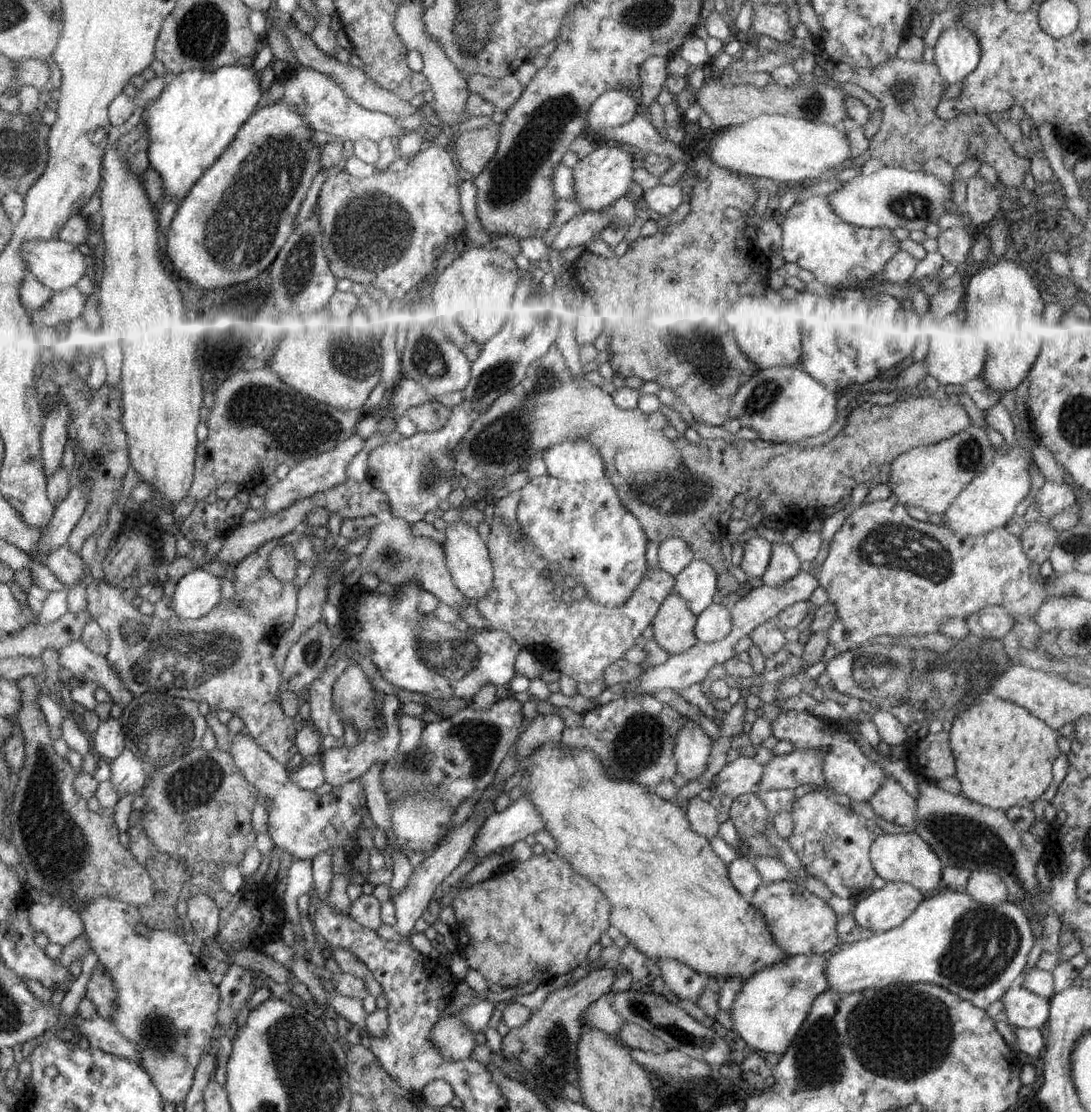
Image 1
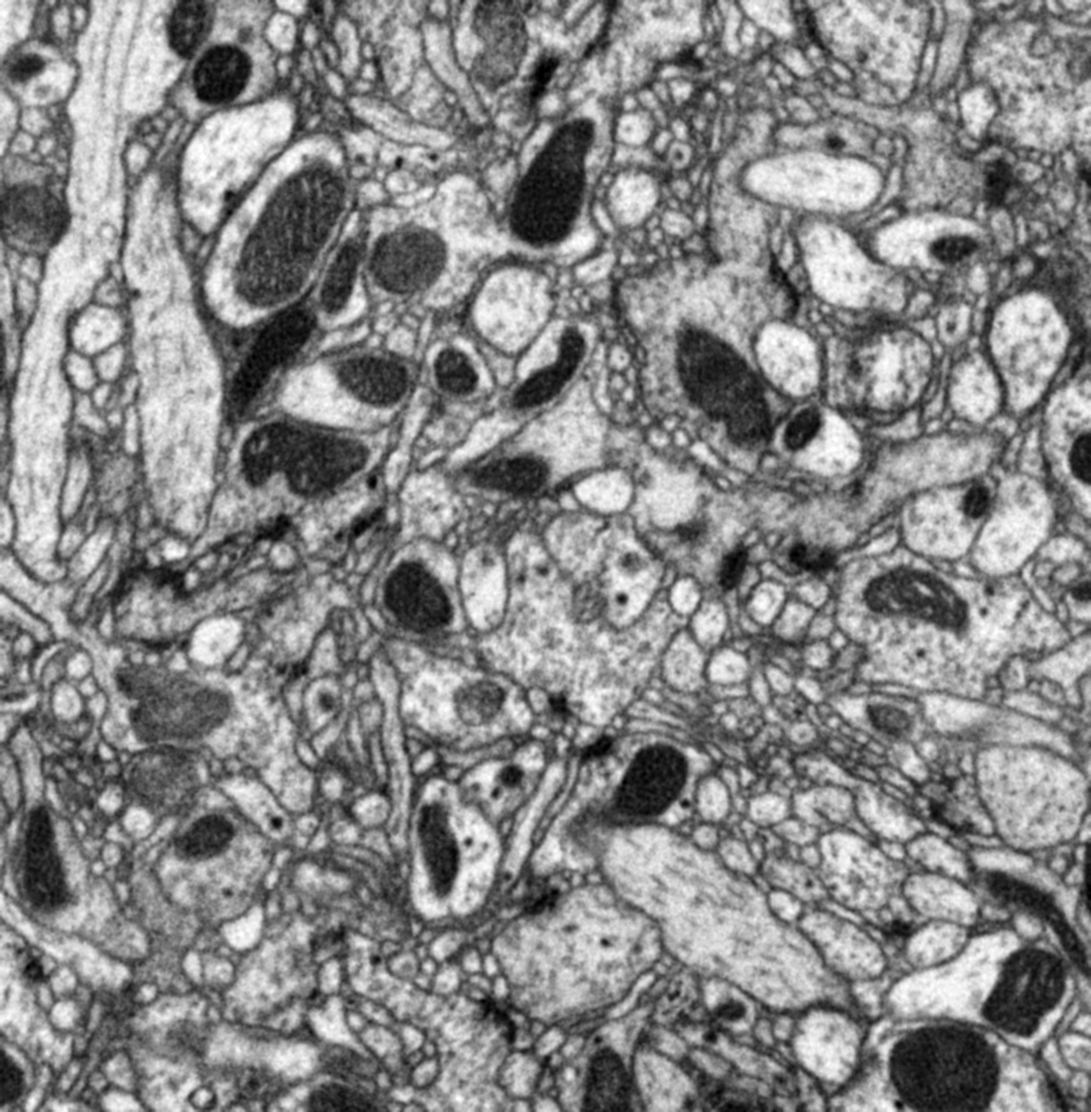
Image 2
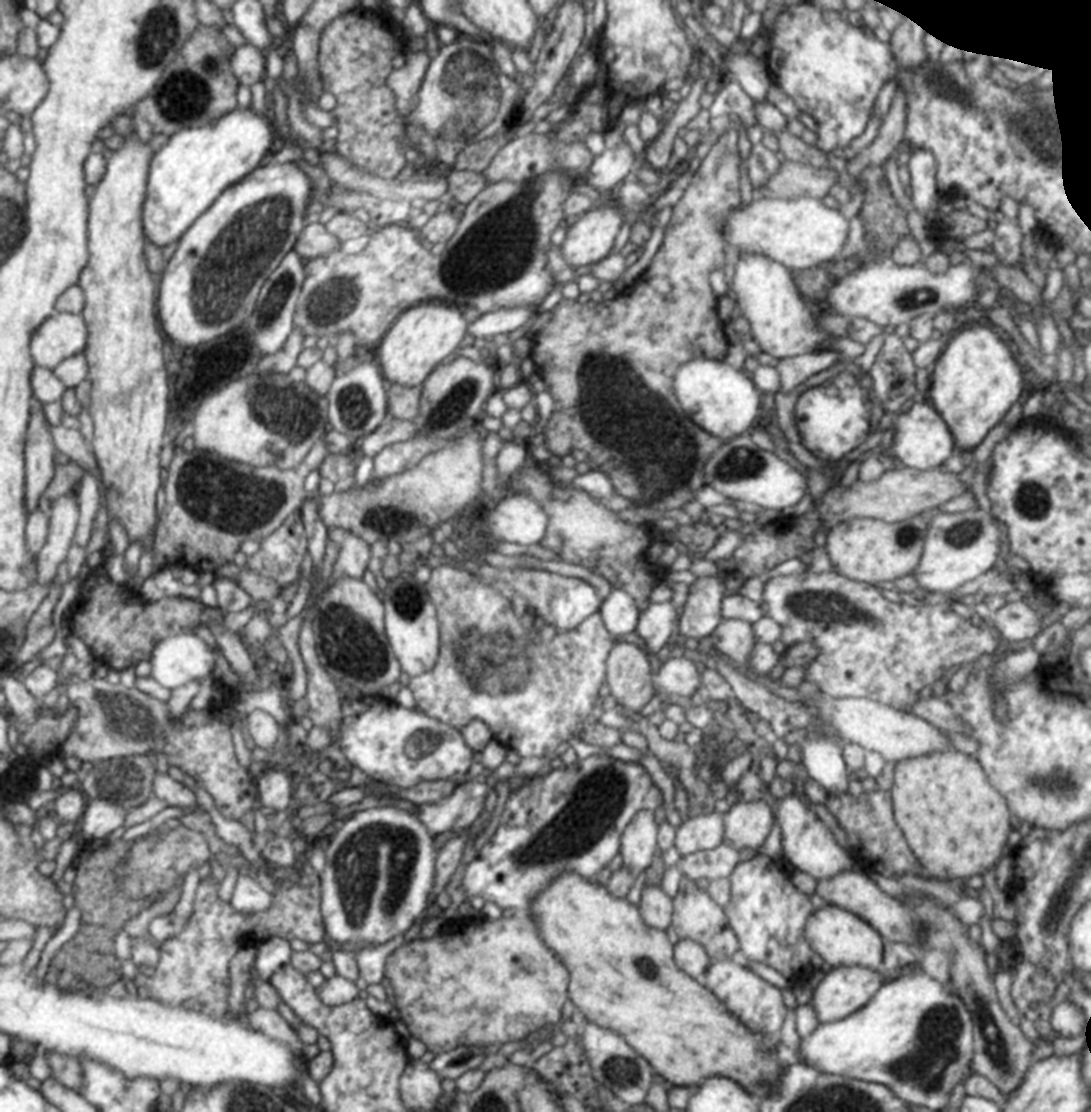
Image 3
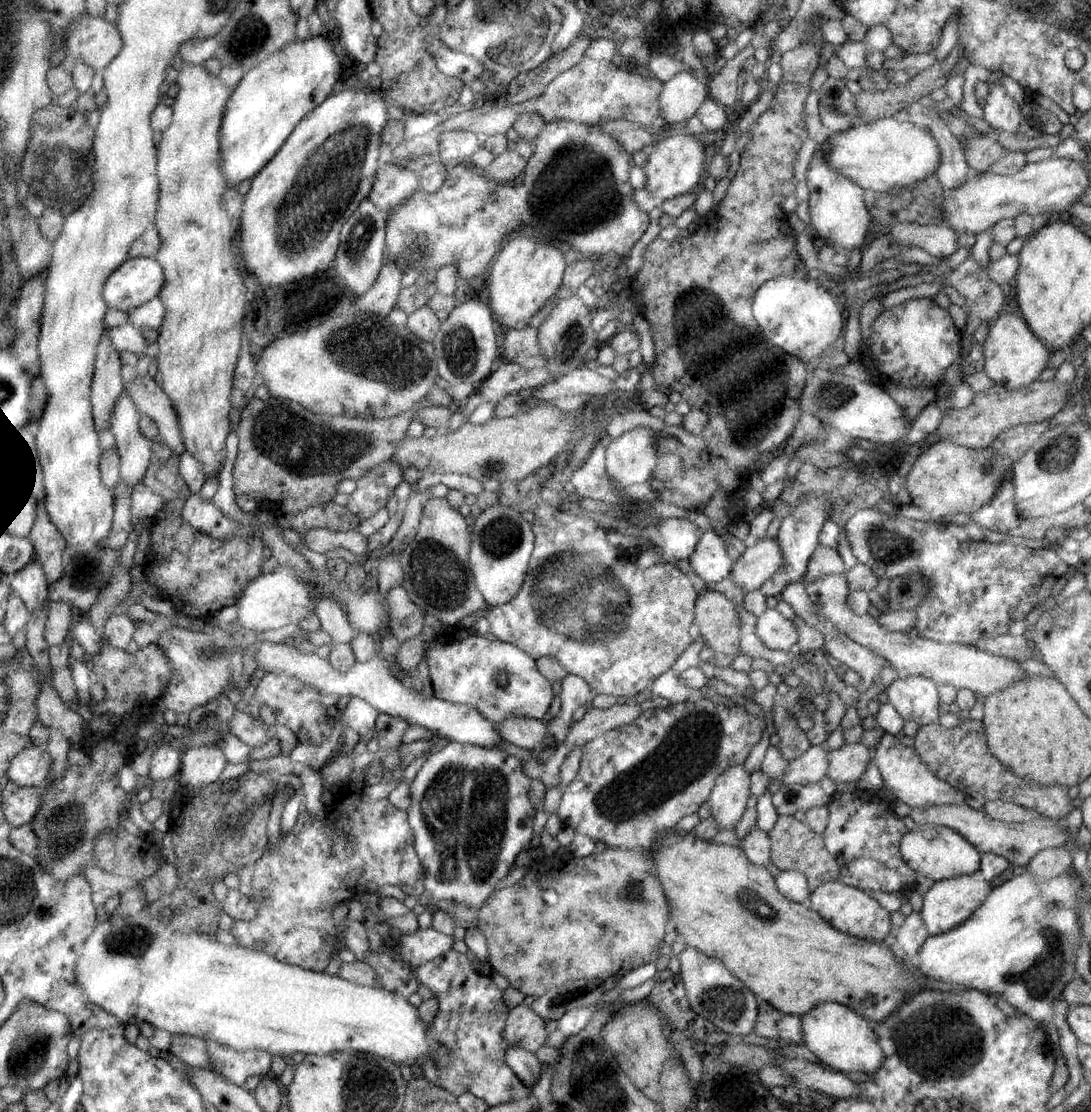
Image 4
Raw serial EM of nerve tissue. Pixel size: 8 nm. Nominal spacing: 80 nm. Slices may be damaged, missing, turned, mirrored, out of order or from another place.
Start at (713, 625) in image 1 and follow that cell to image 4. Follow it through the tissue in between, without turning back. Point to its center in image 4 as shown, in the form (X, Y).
(775, 630)

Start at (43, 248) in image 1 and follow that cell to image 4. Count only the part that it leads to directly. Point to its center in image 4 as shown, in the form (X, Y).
(140, 280)

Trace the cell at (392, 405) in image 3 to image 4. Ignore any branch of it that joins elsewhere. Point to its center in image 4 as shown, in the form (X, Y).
(522, 348)

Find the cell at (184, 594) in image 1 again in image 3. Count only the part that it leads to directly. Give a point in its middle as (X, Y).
(182, 661)

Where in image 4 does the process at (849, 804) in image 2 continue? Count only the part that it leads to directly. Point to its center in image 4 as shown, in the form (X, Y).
(846, 764)

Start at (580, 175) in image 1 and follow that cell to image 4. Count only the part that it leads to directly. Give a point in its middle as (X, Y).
(675, 168)

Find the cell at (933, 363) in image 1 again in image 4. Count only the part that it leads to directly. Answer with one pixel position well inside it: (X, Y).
(1014, 357)

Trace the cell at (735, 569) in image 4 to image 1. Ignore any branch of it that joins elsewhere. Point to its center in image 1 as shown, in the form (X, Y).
(697, 585)

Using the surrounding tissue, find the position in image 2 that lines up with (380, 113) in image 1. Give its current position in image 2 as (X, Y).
(411, 145)

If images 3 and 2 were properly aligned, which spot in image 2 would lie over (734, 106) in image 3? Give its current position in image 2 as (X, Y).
(770, 62)

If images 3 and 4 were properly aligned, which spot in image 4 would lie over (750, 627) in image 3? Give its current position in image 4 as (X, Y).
(839, 578)

